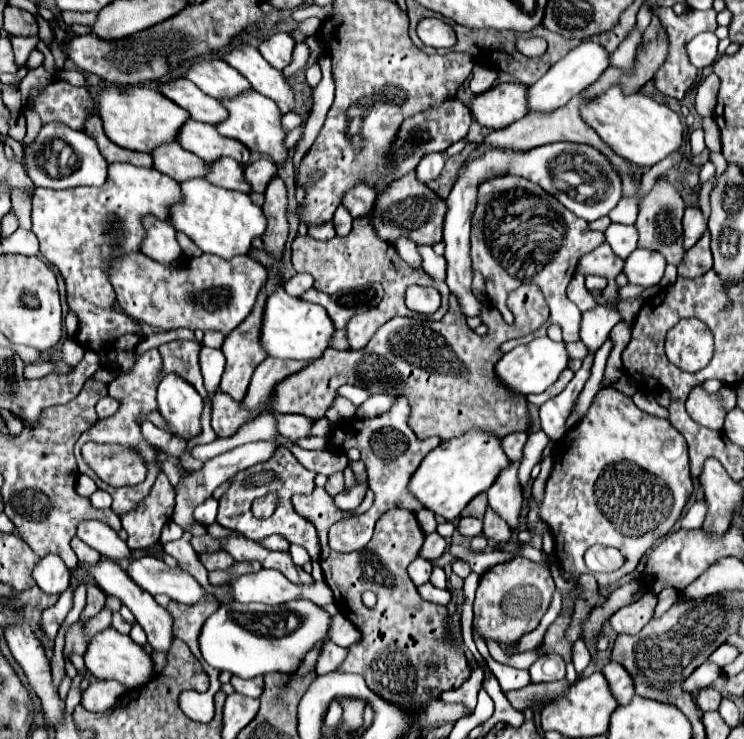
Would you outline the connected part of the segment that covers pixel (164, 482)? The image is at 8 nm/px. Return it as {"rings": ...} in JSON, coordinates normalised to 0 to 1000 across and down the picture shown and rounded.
{"rings":[[[212,640],[210,654],[196,678],[191,678],[180,691],[164,697],[164,713],[172,721],[175,743],[196,743],[215,729],[218,713],[226,708],[234,691],[237,667],[220,640]]]}

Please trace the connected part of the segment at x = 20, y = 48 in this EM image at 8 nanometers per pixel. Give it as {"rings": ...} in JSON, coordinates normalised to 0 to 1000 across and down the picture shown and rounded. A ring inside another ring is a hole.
{"rings":[[[51,47],[46,50],[16,50],[16,64],[19,64],[19,74],[22,74],[22,85],[30,91],[38,80],[38,74],[48,66],[51,61]]]}

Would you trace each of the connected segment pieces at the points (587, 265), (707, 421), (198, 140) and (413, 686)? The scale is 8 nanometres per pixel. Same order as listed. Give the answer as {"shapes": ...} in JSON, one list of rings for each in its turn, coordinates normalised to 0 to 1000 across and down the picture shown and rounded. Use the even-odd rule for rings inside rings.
{"shapes":[[[[809,329],[801,334],[793,345],[785,345],[777,356],[777,369],[780,372],[809,372],[817,378],[817,388],[812,391],[812,405],[817,407],[831,407],[831,386],[828,386],[828,372],[836,367],[839,353],[820,337],[817,329]]],[[[935,521],[922,543],[925,562],[954,581],[970,581],[976,556],[968,548],[968,532],[952,532],[944,526],[944,521]]],[[[250,164],[247,175],[242,175],[242,185],[239,194],[263,207],[266,212],[272,212],[277,221],[288,221],[296,212],[312,212],[323,221],[333,221],[336,215],[336,204],[328,202],[328,196],[323,196],[323,191],[312,191],[298,185],[290,172],[285,169],[269,169],[269,164]]],[[[425,659],[419,670],[395,670],[392,681],[395,681],[398,691],[406,700],[411,700],[414,705],[419,705],[422,713],[427,716],[430,735],[433,735],[430,765],[433,765],[438,789],[449,800],[449,816],[452,816],[454,827],[465,838],[470,838],[478,846],[478,851],[489,859],[489,865],[484,865],[481,870],[476,870],[470,876],[470,884],[462,894],[462,903],[457,903],[454,908],[460,908],[460,911],[487,911],[487,916],[492,919],[492,927],[505,940],[511,940],[511,943],[516,943],[527,951],[535,951],[538,957],[543,957],[548,962],[554,957],[567,957],[581,943],[591,943],[594,935],[618,930],[632,913],[632,900],[626,894],[624,881],[610,867],[608,857],[602,857],[602,824],[594,821],[594,819],[581,819],[581,816],[570,813],[562,805],[559,792],[554,789],[554,783],[548,781],[548,773],[546,773],[546,767],[562,754],[565,740],[570,735],[570,719],[562,710],[559,694],[546,691],[546,689],[527,689],[505,708],[503,724],[487,746],[452,748],[441,740],[441,717],[446,709],[469,700],[473,693],[452,689],[446,683],[446,673],[433,659]],[[492,797],[503,800],[505,808],[508,808],[508,816],[500,824],[492,824],[489,816],[487,816],[487,802]]]]}

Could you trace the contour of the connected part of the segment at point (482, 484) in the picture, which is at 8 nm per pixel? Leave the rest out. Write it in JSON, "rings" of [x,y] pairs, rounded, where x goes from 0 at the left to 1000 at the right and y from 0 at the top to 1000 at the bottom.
{"rings":[[[629,583],[624,591],[602,594],[578,610],[565,627],[562,637],[554,643],[551,664],[556,673],[581,694],[594,697],[597,702],[613,702],[621,689],[648,664],[656,664],[667,645],[683,635],[688,624],[680,618],[672,591],[653,583]]]}

